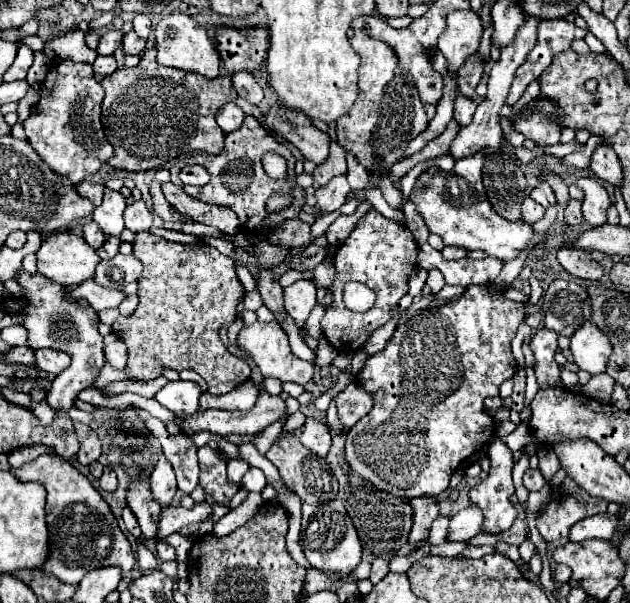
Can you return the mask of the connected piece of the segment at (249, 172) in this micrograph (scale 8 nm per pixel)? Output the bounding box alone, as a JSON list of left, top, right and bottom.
[171,116,305,234]

